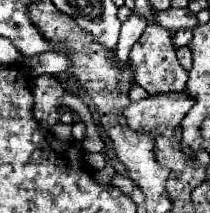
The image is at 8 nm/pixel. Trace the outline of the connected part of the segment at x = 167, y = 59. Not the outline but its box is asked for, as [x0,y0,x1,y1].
[131,25,187,93]

